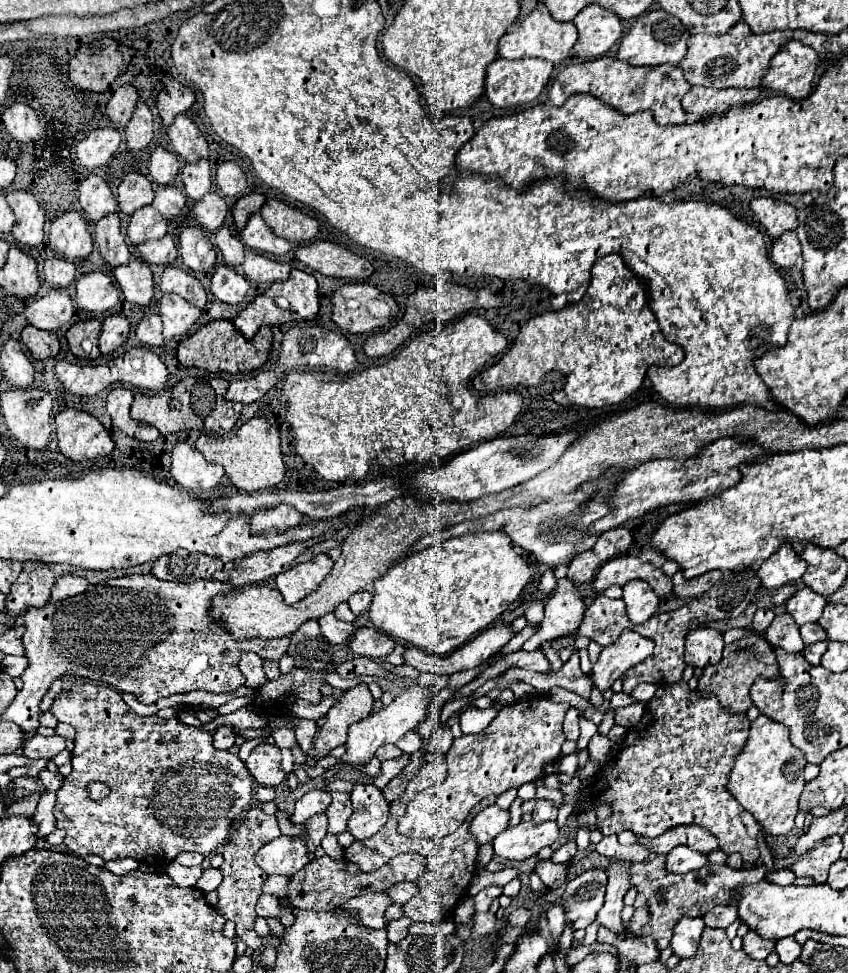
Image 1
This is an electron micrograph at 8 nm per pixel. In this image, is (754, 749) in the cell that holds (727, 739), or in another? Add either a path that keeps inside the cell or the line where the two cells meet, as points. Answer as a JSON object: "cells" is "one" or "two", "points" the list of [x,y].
{"cells":"two","points":[[751,722],[746,744],[742,747],[742,751],[738,753],[726,783],[726,789],[738,801]]}

